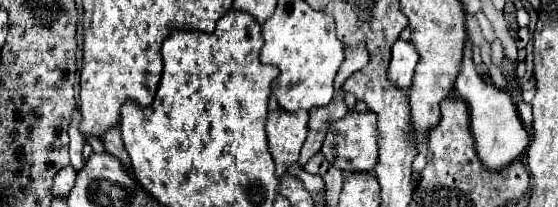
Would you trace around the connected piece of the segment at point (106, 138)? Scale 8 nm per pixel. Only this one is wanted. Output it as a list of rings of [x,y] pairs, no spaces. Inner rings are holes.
[[[116,126],[116,128],[110,128],[104,136],[102,136],[102,142],[104,142],[104,146],[106,146],[106,152],[108,154],[112,154],[112,156],[116,156],[126,168],[128,168],[128,172],[132,172],[132,164],[130,164],[130,156],[128,156],[128,152],[126,152],[126,148],[124,148],[124,144],[122,144],[122,136],[120,136],[120,128]]]

